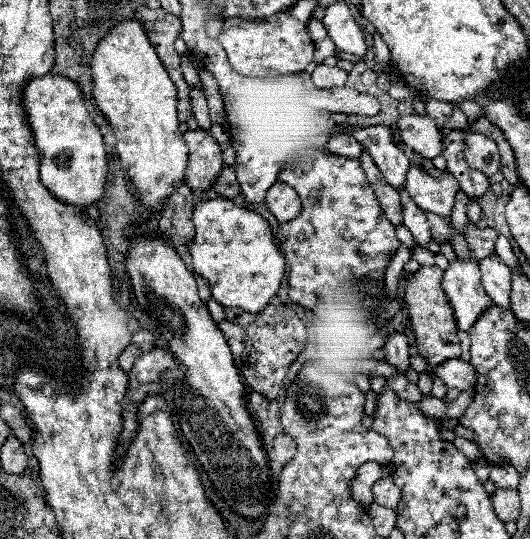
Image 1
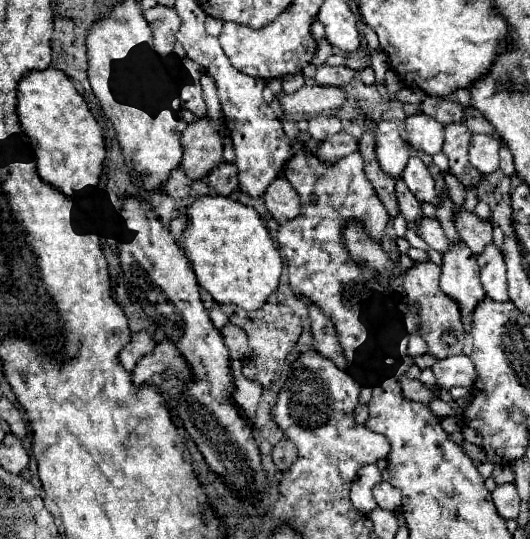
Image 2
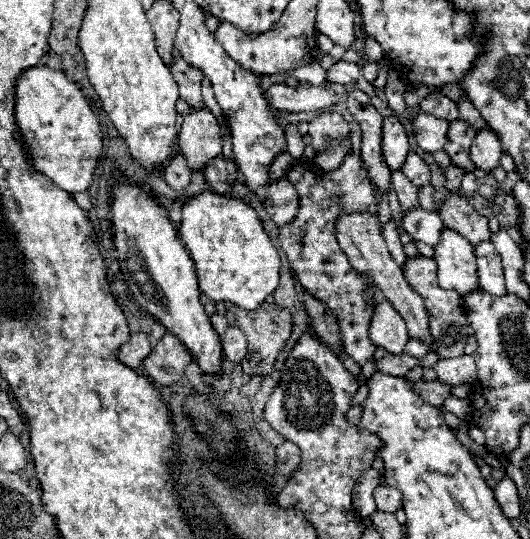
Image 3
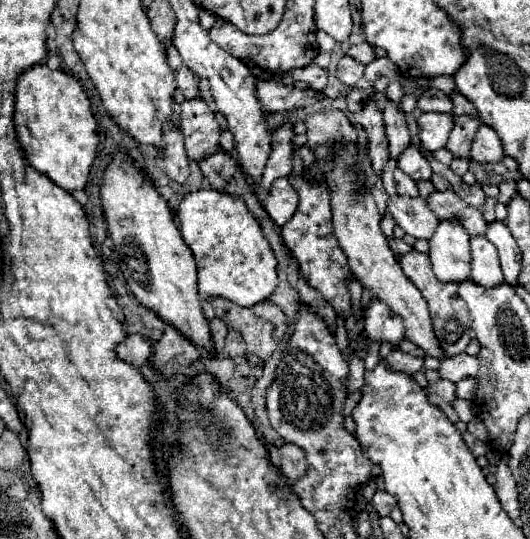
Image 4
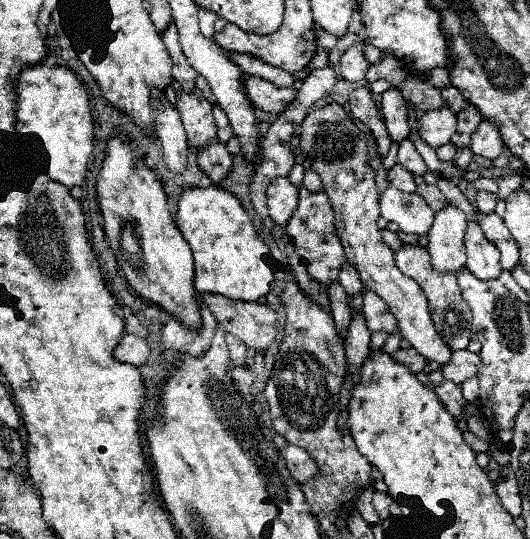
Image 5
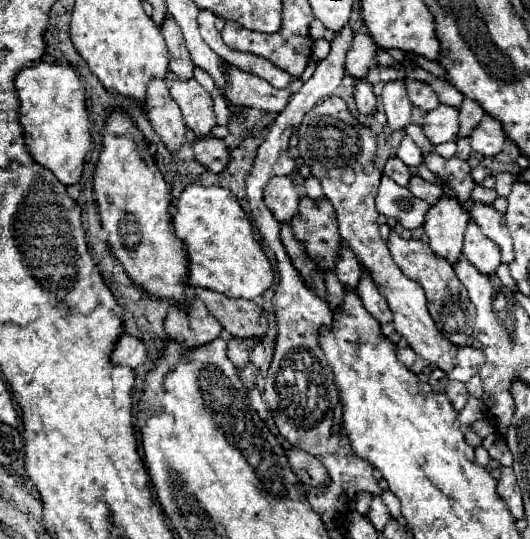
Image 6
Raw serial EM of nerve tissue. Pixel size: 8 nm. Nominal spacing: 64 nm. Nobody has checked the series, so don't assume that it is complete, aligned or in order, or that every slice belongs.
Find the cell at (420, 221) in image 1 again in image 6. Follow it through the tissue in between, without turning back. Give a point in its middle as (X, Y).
(395, 168)

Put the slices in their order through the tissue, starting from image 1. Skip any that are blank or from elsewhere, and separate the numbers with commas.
1, 2, 3, 4, 5, 6

